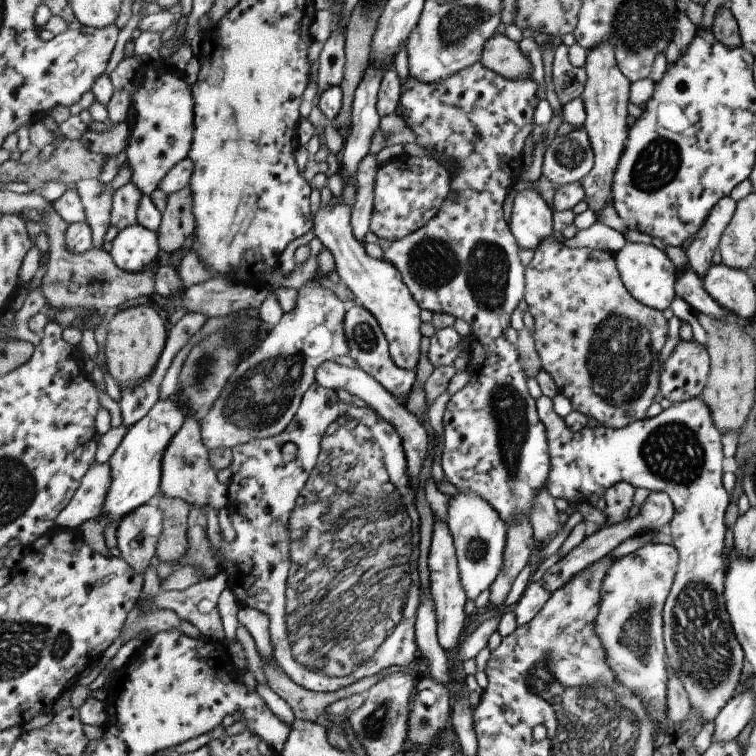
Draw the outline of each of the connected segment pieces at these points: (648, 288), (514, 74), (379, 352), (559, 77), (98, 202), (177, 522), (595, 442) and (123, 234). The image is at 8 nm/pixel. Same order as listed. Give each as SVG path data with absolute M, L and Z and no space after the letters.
M627 243L617 253L616 261L621 279L637 300L658 311L669 306L669 302L673 300L673 282L676 282L673 272L675 270L662 250L657 250L655 246L651 246L651 243Z
M497 33L484 44L481 62L510 79L526 77L532 72L529 58L523 56L518 42L509 38L506 33Z
M361 304L350 305L346 316L346 335L352 351L349 356L355 359L361 369L366 370L375 377L388 391L391 391L397 400L403 402L411 392L417 374L415 371L408 371L397 366L393 360L388 338L377 320L377 317L365 306Z
M563 42L555 53L552 64L552 80L561 104L567 104L584 93L588 74L586 68L571 64L569 47Z
M85 179L76 183L76 188L86 208L86 220L92 228L94 246L103 248L107 243L107 230L112 225L112 202L114 190L99 179Z
M159 493L157 507L164 514L164 531L160 536L156 554L161 561L178 566L187 552L189 515L194 506L186 500Z
M542 394L536 401L550 444L552 469L546 486L555 498L563 498L569 504L573 501L583 502L593 494L603 498L612 486L621 481L631 483L637 488L663 491L669 496L674 506L674 513L666 530L671 537L671 545L679 553L679 562L676 564L676 573L661 611L667 672L671 672L680 680L690 706L698 708L706 722L713 722L721 707L734 695L745 660L742 648L731 630L722 599L724 575L722 553L725 542L723 534L726 528L724 514L731 496L725 491L721 482L722 434L714 425L708 405L700 397L690 398L671 403L668 408L661 409L656 416L633 421L620 429L602 424L575 432L569 428L565 418L557 414L552 398Z
M138 222L124 228L113 240L113 244L110 253L115 264L129 272L149 269L163 254L158 232L145 228Z

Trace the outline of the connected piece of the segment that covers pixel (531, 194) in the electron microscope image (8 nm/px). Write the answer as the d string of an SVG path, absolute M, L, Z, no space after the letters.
M535 187L523 189L515 196L509 224L520 248L536 249L544 240L553 237L554 211L553 206L545 202L545 198Z

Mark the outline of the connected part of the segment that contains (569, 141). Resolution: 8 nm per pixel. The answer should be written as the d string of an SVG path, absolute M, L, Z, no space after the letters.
M573 129L568 135L555 137L544 156L542 174L551 183L578 183L595 166L596 158L589 133Z

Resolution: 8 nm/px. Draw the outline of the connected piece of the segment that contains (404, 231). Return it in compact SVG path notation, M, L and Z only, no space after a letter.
M403 153L393 160L381 164L376 178L375 210L371 231L383 240L395 242L423 228L440 210L451 192L452 174L441 161L430 156L414 157Z

